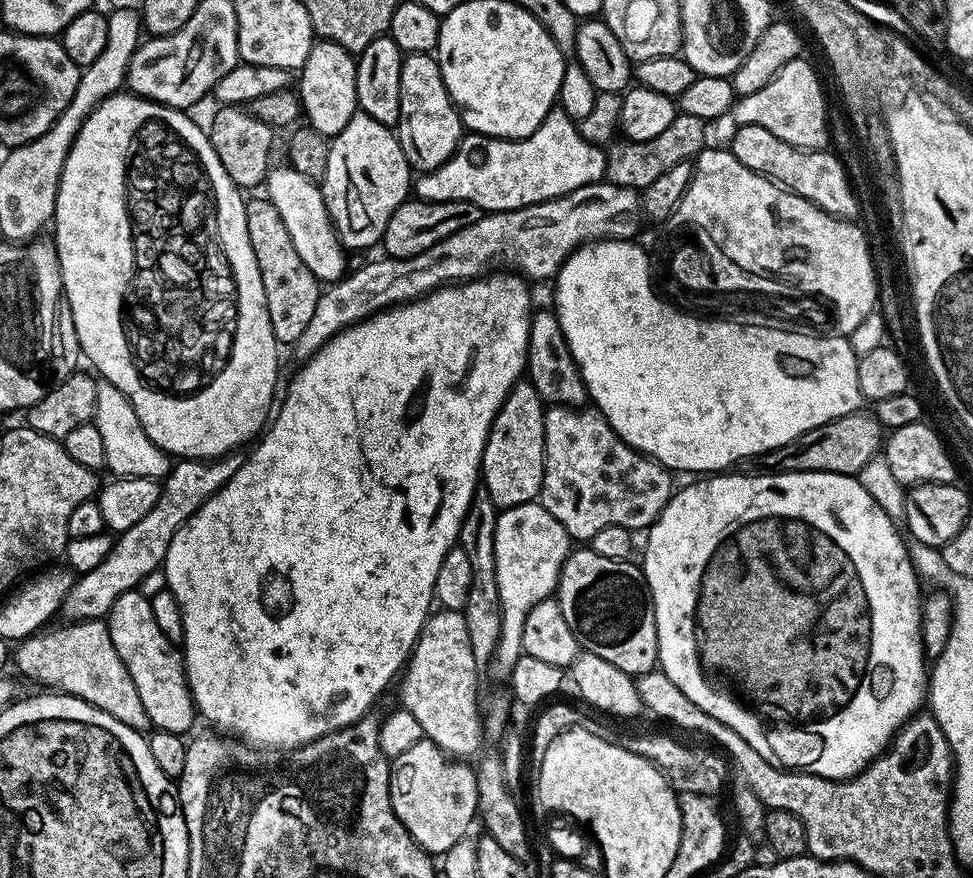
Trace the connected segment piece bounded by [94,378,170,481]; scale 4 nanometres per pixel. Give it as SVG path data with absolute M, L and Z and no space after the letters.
M103 378L96 381L96 414L94 423L102 433L102 443L106 450L106 468L112 471L113 477L133 476L134 478L150 478L159 481L167 476L170 457L163 452L142 430L142 422L138 422L138 414L134 414L134 406L109 380Z

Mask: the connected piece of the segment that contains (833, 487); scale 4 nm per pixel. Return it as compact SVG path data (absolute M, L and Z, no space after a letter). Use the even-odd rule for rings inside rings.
M773 472L773 473L771 473L771 474L759 474L759 475L760 475L760 476L728 476L728 475L732 475L732 474L712 474L712 475L709 475L709 476L708 476L708 477L707 477L707 478L700 478L700 479L697 479L697 480L700 480L700 481L698 481L698 482L697 482L697 484L688 484L688 485L686 485L686 486L685 486L685 488L684 488L684 489L682 489L682 490L681 490L681 492L680 492L680 489L679 489L679 490L676 490L676 491L673 491L673 494L672 494L672 496L671 496L671 498L669 498L669 499L668 499L668 504L667 504L667 505L666 505L666 507L665 507L665 508L664 508L664 509L662 509L662 510L661 510L661 512L660 512L660 516L659 516L659 518L658 518L658 519L657 519L657 520L656 520L656 521L655 521L655 522L654 522L654 523L653 523L653 524L652 524L652 525L650 525L650 527L649 527L649 528L648 528L648 529L647 529L647 532L646 532L646 535L648 535L648 541L646 541L646 542L645 542L645 544L644 544L644 560L643 560L643 559L642 559L642 567L643 567L643 569L644 569L644 577L645 577L645 578L646 578L646 582L647 582L647 583L648 583L648 593L650 593L650 594L651 594L651 595L652 595L652 605L653 605L653 606L654 606L654 618L655 618L655 619L656 619L656 629L657 629L657 630L658 630L658 646L659 646L659 647L660 647L660 659L659 659L659 661L658 661L658 668L659 668L659 671L662 671L662 672L664 672L664 673L665 673L665 674L666 674L666 678L670 678L670 682L674 682L674 686L678 686L678 690L682 690L682 694L686 694L686 698L690 698L690 702L694 702L694 706L698 706L698 710L706 710L706 714L710 714L710 718L718 718L718 722L722 722L722 726L730 726L730 730L734 730L734 734L742 734L742 738L746 738L746 742L747 742L747 743L748 743L748 744L749 744L749 745L750 745L750 746L754 746L754 750L758 750L758 754L762 754L762 758L766 758L766 762L770 762L770 763L771 763L771 764L772 764L772 765L774 765L774 767L775 767L775 768L778 768L778 769L781 769L781 770L795 770L795 771L798 771L798 772L809 772L809 774L810 774L810 775L811 775L811 776L821 776L821 777L822 777L822 778L826 778L826 779L827 779L827 780L850 780L850 779L852 779L852 777L853 777L853 776L857 776L857 774L859 774L859 773L860 773L860 772L863 772L863 771L864 771L864 769L865 769L865 768L867 768L867 767L868 767L868 765L869 765L869 764L871 764L871 763L872 763L872 761L874 761L874 760L876 760L876 759L877 759L877 758L879 758L879 757L880 757L880 755L881 755L881 754L883 754L883 752L884 752L884 751L885 751L885 750L887 750L887 749L888 749L888 746L889 746L889 744L891 744L891 742L892 742L892 738L893 738L893 736L895 736L895 735L896 735L896 733L897 733L897 732L899 732L899 731L900 731L900 729L901 729L901 728L903 728L903 727L904 727L904 725L905 725L905 724L907 724L907 723L908 723L908 721L909 721L909 720L911 720L911 719L912 719L912 717L913 717L913 716L915 716L915 715L917 715L917 713L919 713L919 712L920 712L920 711L921 711L921 709L923 709L923 708L920 708L920 707L922 707L922 706L923 706L923 707L925 707L925 704L926 704L926 693L927 693L927 691L928 691L928 681L929 681L929 679L930 679L930 676L929 676L929 673L928 673L928 672L927 672L927 671L926 671L926 664L925 664L925 668L924 668L924 660L925 660L925 661L926 661L926 653L925 653L925 651L924 651L924 642L923 642L923 639L922 639L922 633L921 633L921 630L920 630L920 622L921 622L921 619L922 619L922 600L921 600L921 596L920 596L920 583L922 583L922 580L921 580L921 577L920 577L920 576L919 576L919 575L918 575L918 573L917 573L917 571L916 571L916 565L915 565L915 564L913 564L913 563L912 563L912 558L911 558L911 555L910 555L910 548L909 548L909 545L908 545L908 544L907 544L907 543L906 543L906 544L905 544L905 545L904 545L904 540L905 540L905 537L904 537L904 536L903 536L903 535L901 535L901 536L902 536L902 537L900 537L900 536L899 536L899 534L898 534L898 533L896 533L896 524L895 524L895 522L894 522L894 521L892 521L892 520L895 520L895 519L893 519L893 517L892 517L892 516L891 516L891 515L890 515L890 513L888 513L888 512L887 512L887 511L886 511L886 509L884 509L884 507L882 507L882 505L880 505L880 504L879 504L879 503L878 503L878 502L874 502L874 498L873 498L873 497L872 497L872 495L870 495L870 493L868 493L868 491L867 491L867 490L866 490L866 486L862 486L862 485L861 485L861 484L860 484L860 481L859 481L859 479L857 479L857 477L856 477L856 476L847 476L847 475L846 475L846 474L830 474L830 473L829 473L829 472Z

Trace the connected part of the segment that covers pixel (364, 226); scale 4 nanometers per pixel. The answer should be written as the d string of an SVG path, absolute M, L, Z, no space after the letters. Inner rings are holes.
M357 111L350 122L338 133L331 137L328 149L330 158L326 162L326 174L322 181L324 205L328 211L333 229L339 243L345 249L372 248L384 239L384 231L398 206L410 196L410 185L414 180L413 169L408 167L408 159L400 145L400 139L389 125L370 118L370 114Z

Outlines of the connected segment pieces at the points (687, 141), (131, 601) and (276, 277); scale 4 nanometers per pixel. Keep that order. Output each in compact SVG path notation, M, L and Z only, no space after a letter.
M677 113L663 132L648 141L624 141L608 148L605 157L605 181L609 184L642 190L654 182L663 171L670 170L678 162L695 157L705 147L706 122L694 115Z
M140 590L122 594L108 611L106 623L118 658L122 658L126 670L130 670L130 678L134 678L134 686L138 686L138 698L146 706L149 725L161 732L187 733L187 728L198 720L198 713L184 673L184 658L181 649L158 630L151 599Z
M249 199L246 203L246 230L250 230L250 246L254 246L254 258L258 258L258 270L262 270L262 286L266 290L266 310L270 310L270 326L274 326L276 342L281 346L291 346L302 338L314 306L322 291L321 281L311 267L300 257L292 237L288 221L282 218L280 209L271 200Z

